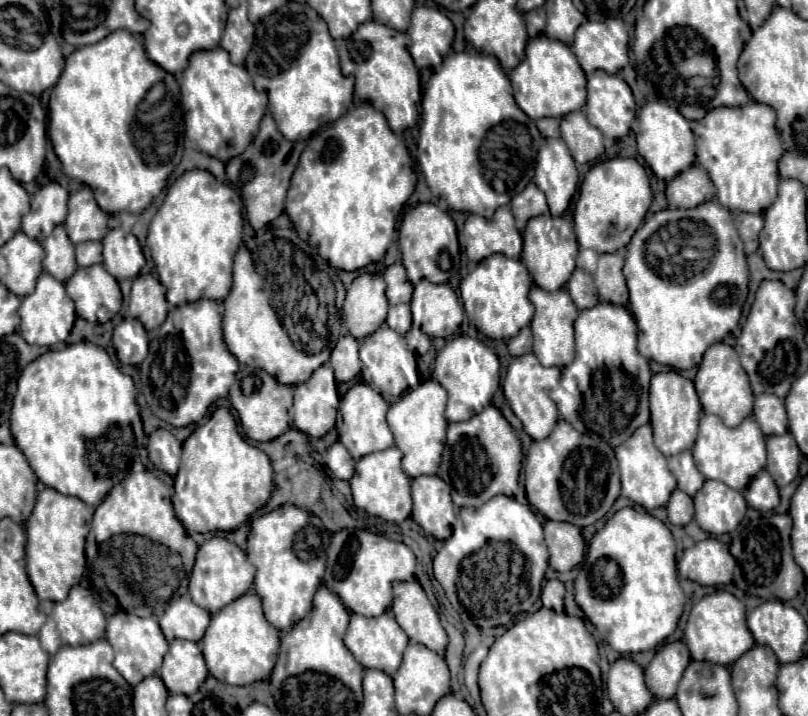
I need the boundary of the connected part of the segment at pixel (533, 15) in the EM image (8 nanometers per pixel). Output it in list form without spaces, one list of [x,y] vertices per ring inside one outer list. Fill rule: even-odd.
[[[539,7],[539,9],[533,9],[531,13],[525,13],[525,23],[527,23],[527,31],[529,31],[529,37],[539,37],[545,29],[545,11]]]

